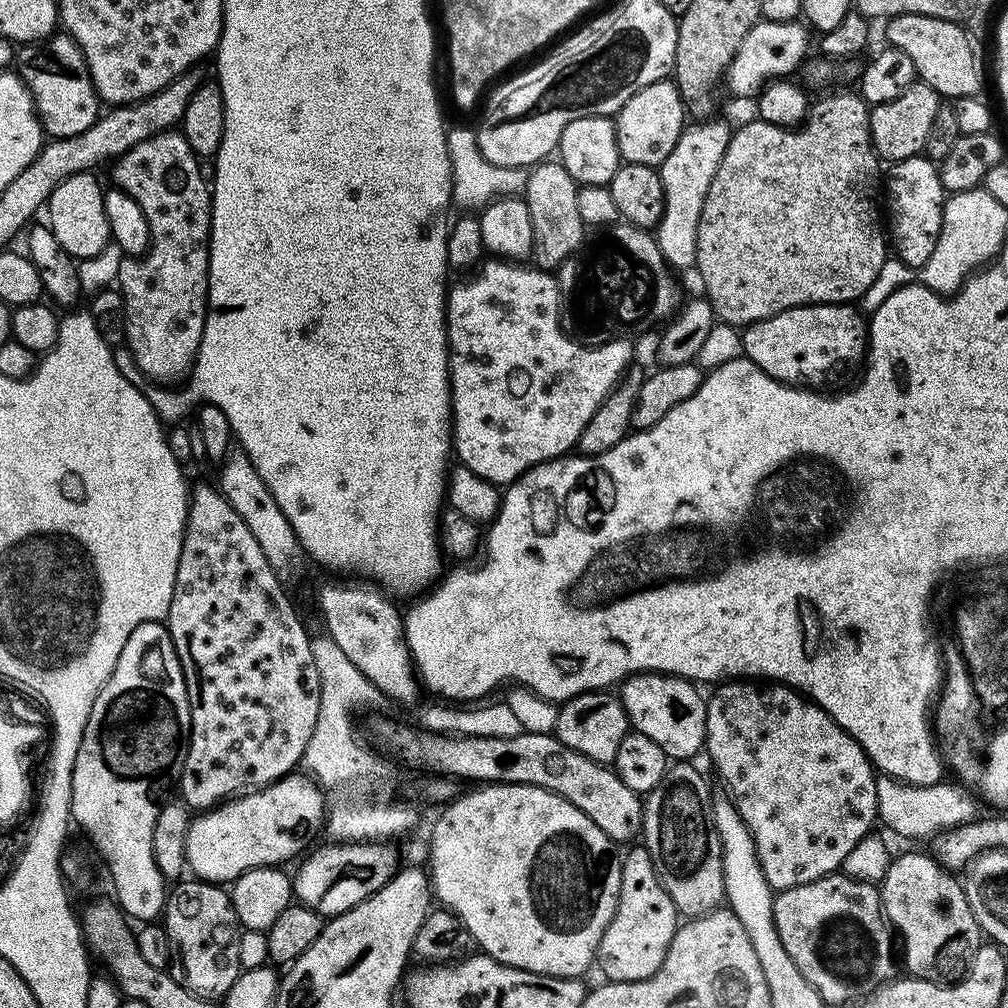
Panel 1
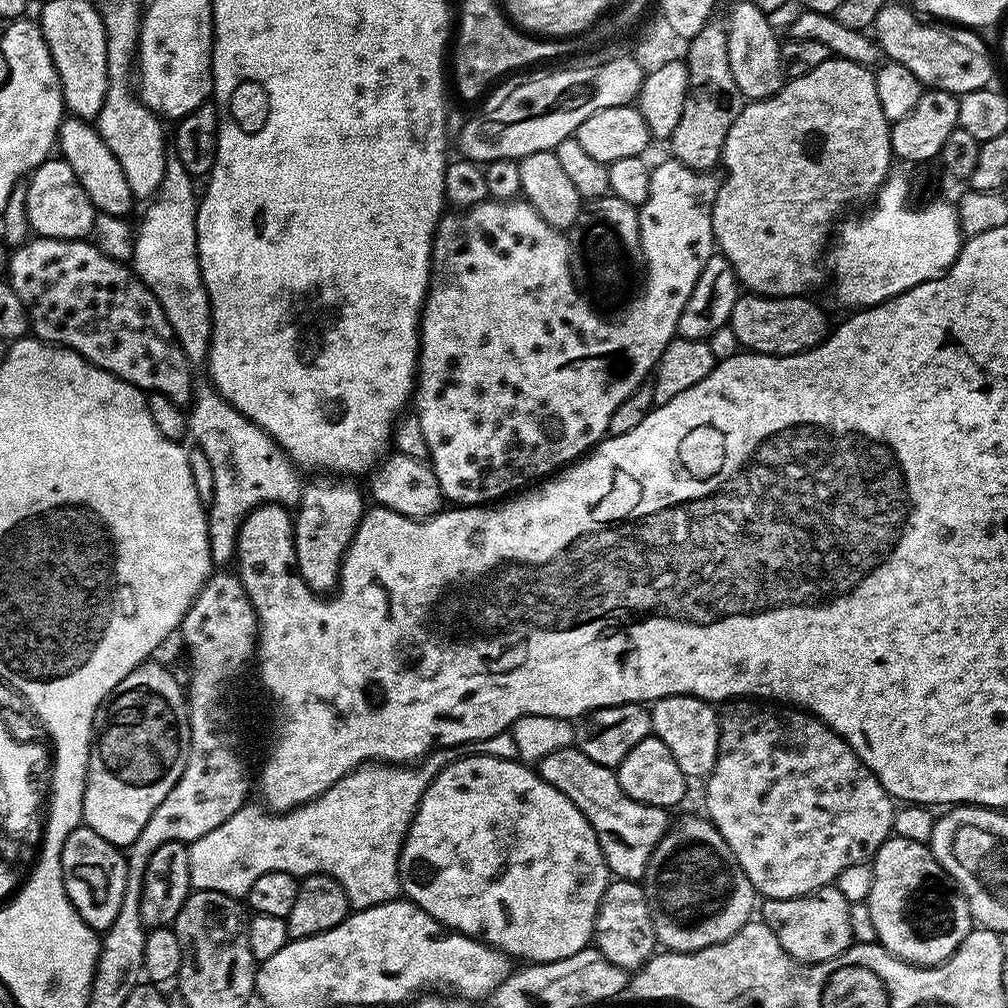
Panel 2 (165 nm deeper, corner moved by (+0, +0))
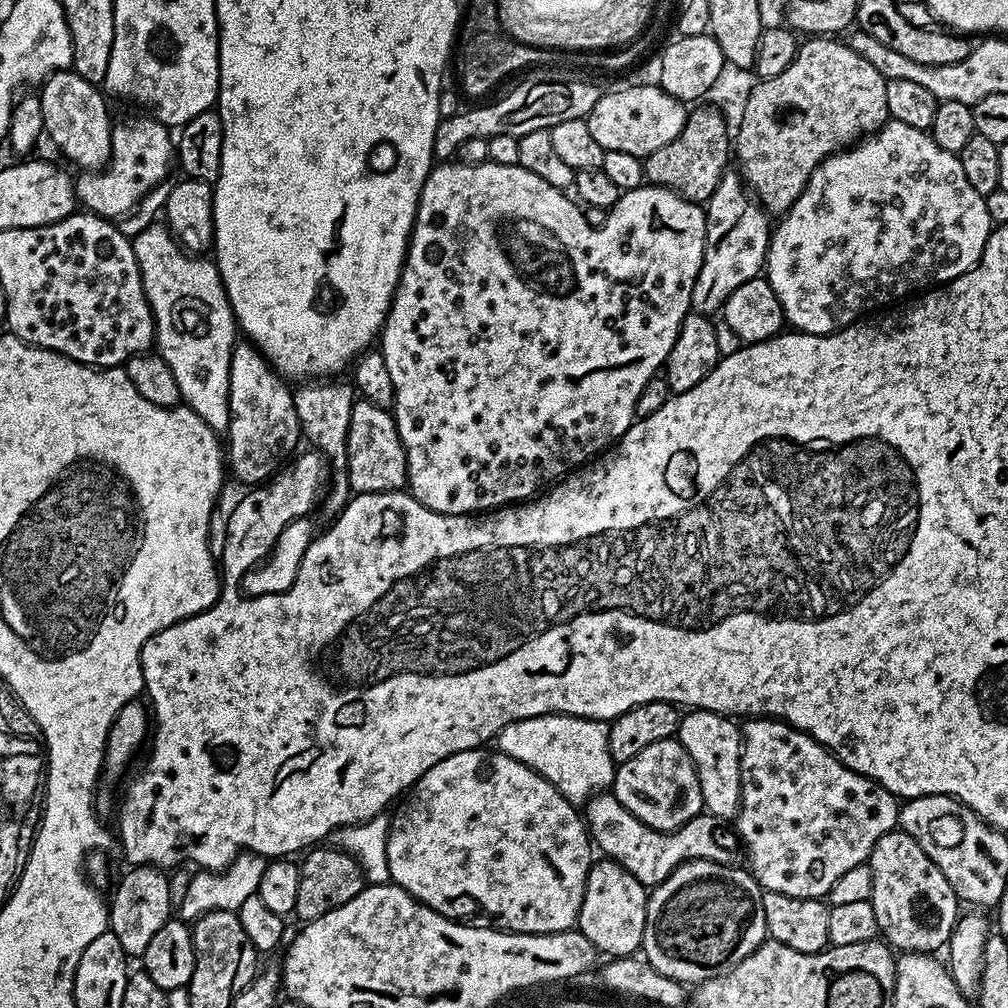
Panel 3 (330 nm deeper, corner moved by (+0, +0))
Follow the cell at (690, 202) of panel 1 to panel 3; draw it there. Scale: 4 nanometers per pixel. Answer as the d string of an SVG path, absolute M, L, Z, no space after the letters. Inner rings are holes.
M440 162L433 167L432 173L426 178L426 182L422 186L420 205L416 211L416 221L412 227L412 234L408 238L408 254L404 257L404 268L400 272L400 282L396 285L396 295L392 297L392 305L388 307L388 316L384 320L384 327L380 329L378 337L378 351L386 358L386 370L390 370L390 382L394 382L394 415L398 434L402 438L402 446L406 450L406 462L408 463L406 488L415 500L422 502L422 506L426 506L438 514L466 516L469 514L488 514L505 506L515 506L521 502L531 501L539 493L536 492L539 488L544 490L555 485L561 478L575 473L581 466L587 465L593 458L599 457L603 453L600 452L603 448L609 447L608 449L611 449L623 438L626 430L637 419L638 394L642 394L642 386L646 386L646 382L650 382L650 378L663 369L664 362L678 338L678 330L691 309L694 282L698 278L698 270L702 266L702 258L704 257L708 217L701 205L690 202L686 198L682 198L677 192L662 188L659 184L647 182L629 192L621 192L616 205L605 215L608 217L605 218L604 224L598 225L597 228L592 228L591 222L584 217L583 211L585 212L585 209L565 189L550 186L550 182L538 178L538 174L530 174L530 170L526 170L519 163L494 164L487 162L480 165L464 165L459 162Z

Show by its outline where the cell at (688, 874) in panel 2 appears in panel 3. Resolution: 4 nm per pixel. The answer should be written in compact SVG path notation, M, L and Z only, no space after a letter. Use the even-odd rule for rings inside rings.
M688 860L680 864L648 893L643 958L654 970L685 986L699 986L705 980L723 976L725 972L738 966L742 958L754 954L754 950L758 950L758 946L768 936L761 895L762 889L747 867L709 860Z

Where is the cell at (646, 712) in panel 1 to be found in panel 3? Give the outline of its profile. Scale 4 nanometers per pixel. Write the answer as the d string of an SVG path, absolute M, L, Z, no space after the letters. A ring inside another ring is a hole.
M688 710L681 715L678 739L696 767L707 815L731 821L740 808L742 732L737 721L719 712Z

